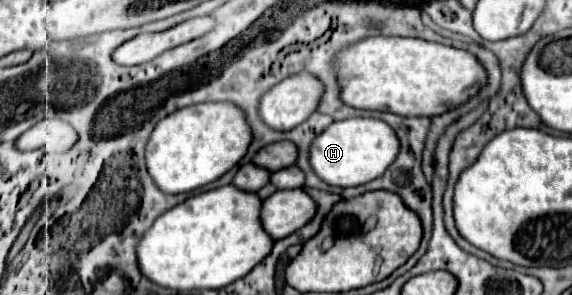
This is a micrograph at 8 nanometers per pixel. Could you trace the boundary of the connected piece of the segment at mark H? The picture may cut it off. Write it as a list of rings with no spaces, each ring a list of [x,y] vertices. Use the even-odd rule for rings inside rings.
[[[349,118],[327,126],[309,146],[309,164],[317,178],[331,186],[359,186],[381,176],[399,152],[399,140],[389,124],[375,118]]]

